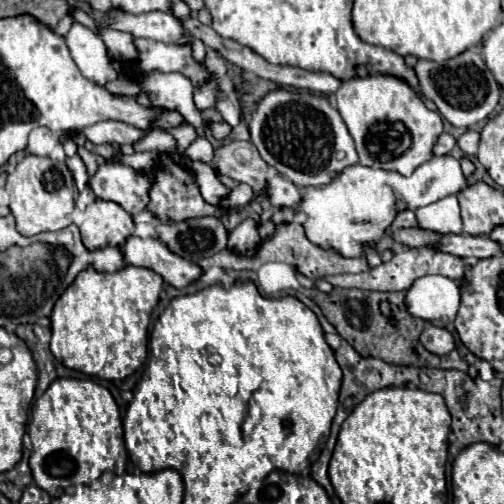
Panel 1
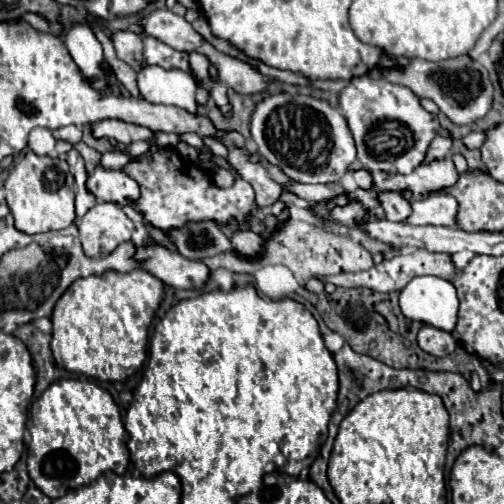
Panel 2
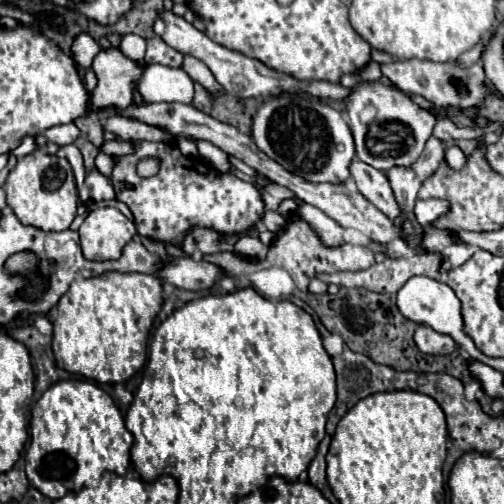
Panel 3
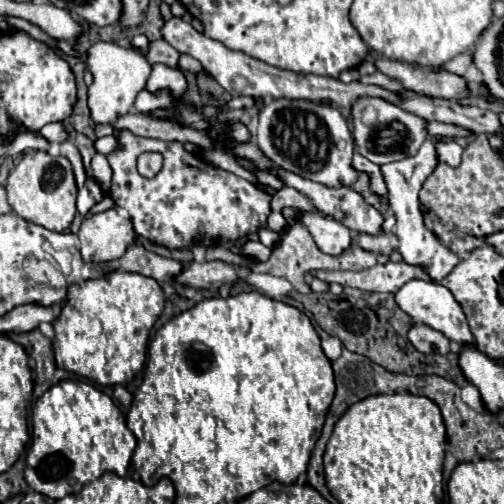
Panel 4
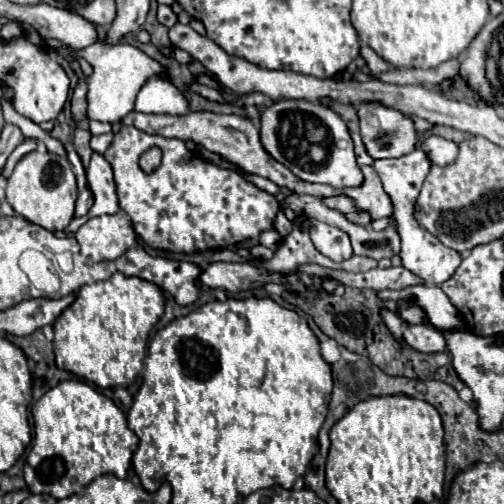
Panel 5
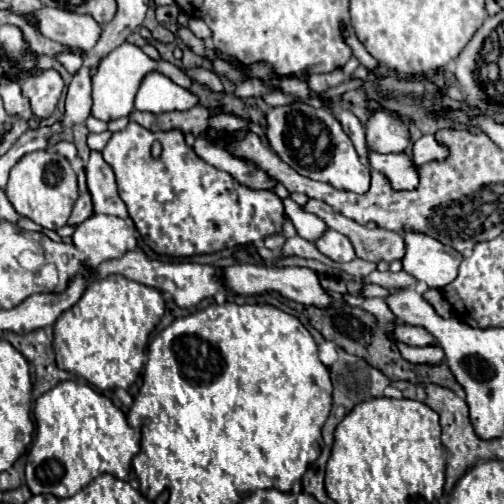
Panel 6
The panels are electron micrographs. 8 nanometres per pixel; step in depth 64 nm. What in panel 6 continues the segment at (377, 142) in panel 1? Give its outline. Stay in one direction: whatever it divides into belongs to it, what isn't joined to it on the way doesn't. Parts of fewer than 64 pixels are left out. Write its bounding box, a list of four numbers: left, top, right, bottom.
[364,110,412,154]

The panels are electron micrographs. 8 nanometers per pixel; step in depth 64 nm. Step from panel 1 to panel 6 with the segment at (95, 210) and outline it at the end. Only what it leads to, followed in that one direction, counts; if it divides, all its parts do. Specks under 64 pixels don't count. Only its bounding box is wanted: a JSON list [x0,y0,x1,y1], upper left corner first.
[72,214,138,268]

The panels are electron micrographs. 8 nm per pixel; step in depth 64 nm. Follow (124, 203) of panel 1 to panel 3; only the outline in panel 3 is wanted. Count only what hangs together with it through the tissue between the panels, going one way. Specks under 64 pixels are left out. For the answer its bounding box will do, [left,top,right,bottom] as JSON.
[86,170,116,204]

